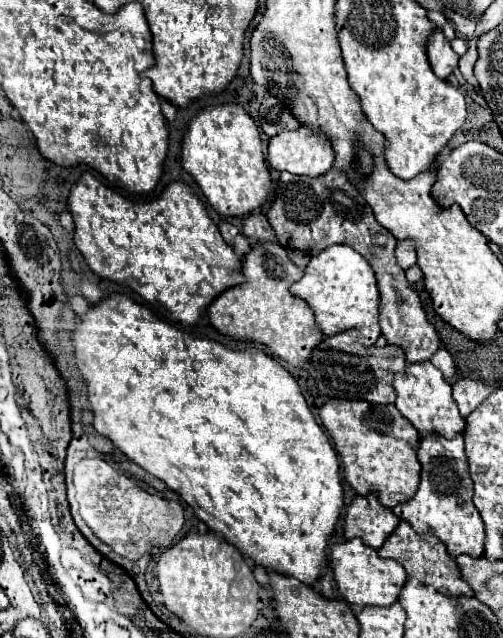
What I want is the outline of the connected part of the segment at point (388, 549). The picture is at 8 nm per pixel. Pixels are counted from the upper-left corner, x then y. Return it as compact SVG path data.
M401 522L395 528L395 532L385 540L385 544L379 550L379 556L399 562L405 568L407 578L417 578L423 584L431 584L441 594L455 596L455 598L459 598L461 594L473 594L471 586L463 580L455 558L447 554L443 542L439 542L433 534L417 534L407 522Z

